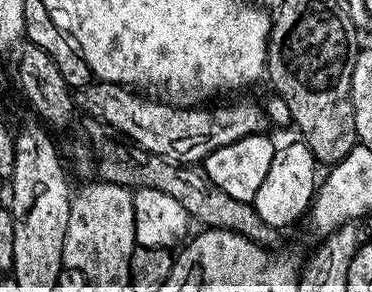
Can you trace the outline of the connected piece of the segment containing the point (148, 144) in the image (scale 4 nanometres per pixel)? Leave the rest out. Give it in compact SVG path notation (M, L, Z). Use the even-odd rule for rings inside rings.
M90 82L76 89L75 104L87 117L100 121L144 151L176 165L196 165L215 150L244 136L262 131L265 116L253 104L225 104L222 108L172 108L157 100L136 96L132 87L108 82Z

